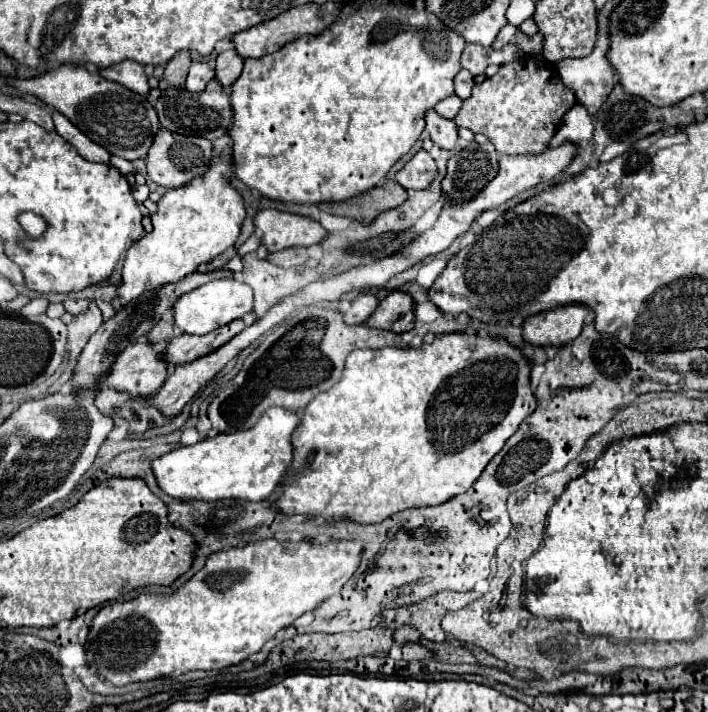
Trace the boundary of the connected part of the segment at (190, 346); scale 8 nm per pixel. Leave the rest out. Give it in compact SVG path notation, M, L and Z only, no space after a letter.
M237 320L223 328L209 332L205 336L191 336L191 334L177 336L167 342L165 350L161 352L161 360L173 368L177 364L187 364L191 360L197 360L203 354L211 354L215 348L221 348L235 334L237 334Z

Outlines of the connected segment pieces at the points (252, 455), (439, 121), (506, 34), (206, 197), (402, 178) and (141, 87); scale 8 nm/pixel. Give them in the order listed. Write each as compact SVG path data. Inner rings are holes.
M267 408L253 428L231 434L217 434L193 446L179 446L169 454L153 460L153 472L161 490L181 500L267 500L277 494L287 480L287 470L293 462L291 436L301 424L297 412L287 408Z
M429 110L427 116L427 132L429 132L429 138L439 146L439 148L445 148L445 150L453 150L455 144L457 144L457 126L453 124L453 120L447 120L447 118L441 118L435 110Z
M507 24L507 26L499 32L497 40L493 42L493 48L501 48L501 46L509 44L509 42L515 38L515 32L517 32L517 28L515 28L515 26L511 26L511 24Z
M215 154L211 168L203 176L197 176L189 184L161 196L157 202L157 212L151 216L151 234L145 234L127 250L123 282L117 290L123 306L147 290L155 290L169 282L179 282L187 274L195 272L199 264L213 260L237 242L247 210L243 196L231 186L231 176L233 158L223 160L221 154Z
M419 150L397 174L395 180L405 188L405 190L425 190L433 182L433 176L437 172L437 166L433 158L425 152Z
M133 60L113 64L105 70L99 70L99 74L107 80L113 80L113 82L119 82L119 84L127 86L129 90L133 90L141 96L147 96L147 92L149 92L149 84L147 84L147 76L143 72L143 66L135 64Z

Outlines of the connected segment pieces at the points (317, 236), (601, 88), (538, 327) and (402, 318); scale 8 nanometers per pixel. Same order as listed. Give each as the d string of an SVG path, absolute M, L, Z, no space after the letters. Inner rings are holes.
M273 208L259 210L255 216L255 226L263 232L261 240L269 252L291 246L319 244L327 236L327 230L321 228L321 224L311 216L279 212Z
M605 28L605 30L599 30L595 48L587 58L565 58L565 60L559 60L555 64L555 70L557 70L559 78L561 78L561 82L569 90L573 90L577 104L581 104L591 116L595 116L599 112L599 108L607 100L609 92L613 90L615 72L613 72L613 68L611 68L611 64L607 60L607 48L609 48L609 40L607 40L607 28Z
M583 304L557 306L525 318L523 338L535 346L567 344L583 330L589 310Z
M391 292L379 302L377 310L365 324L391 332L409 332L415 326L413 298L407 292Z

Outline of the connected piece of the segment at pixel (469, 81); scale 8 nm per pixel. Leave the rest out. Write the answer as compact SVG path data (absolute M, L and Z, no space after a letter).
M463 70L463 72L459 72L459 74L455 76L455 94L457 94L461 100L467 100L467 96L469 96L471 90L473 90L473 86L475 86L475 80L473 80L471 72Z

